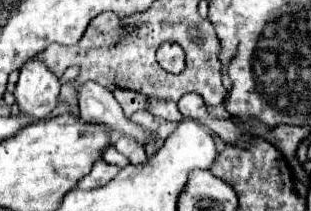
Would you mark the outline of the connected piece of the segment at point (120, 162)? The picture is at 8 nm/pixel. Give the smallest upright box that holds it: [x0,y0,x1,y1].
[102,146,130,168]

